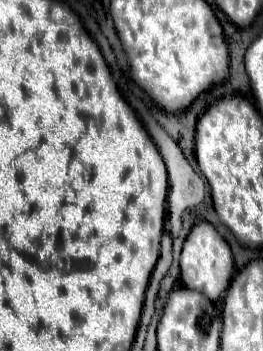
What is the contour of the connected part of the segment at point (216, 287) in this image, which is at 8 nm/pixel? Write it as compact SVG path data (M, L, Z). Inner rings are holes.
M198 221L192 231L188 233L182 255L180 255L180 279L188 289L204 293L210 301L216 301L230 285L234 273L234 259L228 241L208 223L208 221Z

